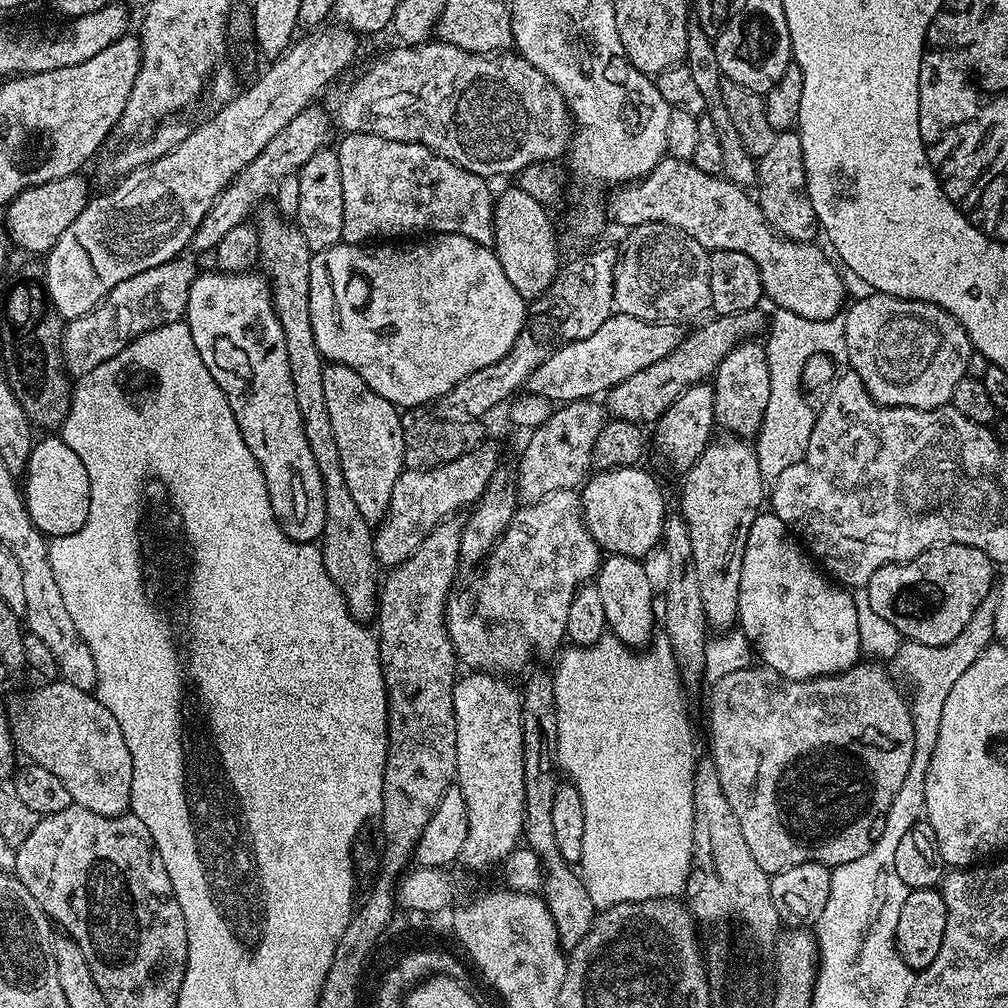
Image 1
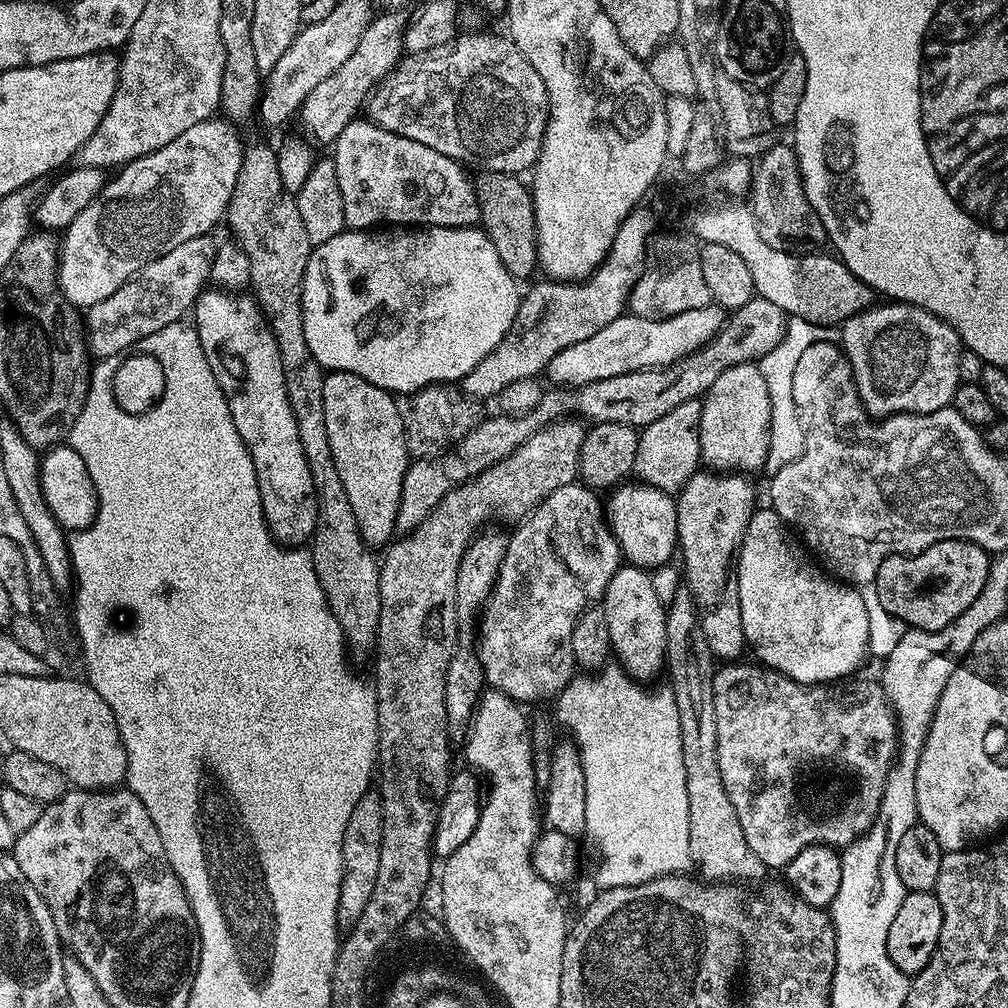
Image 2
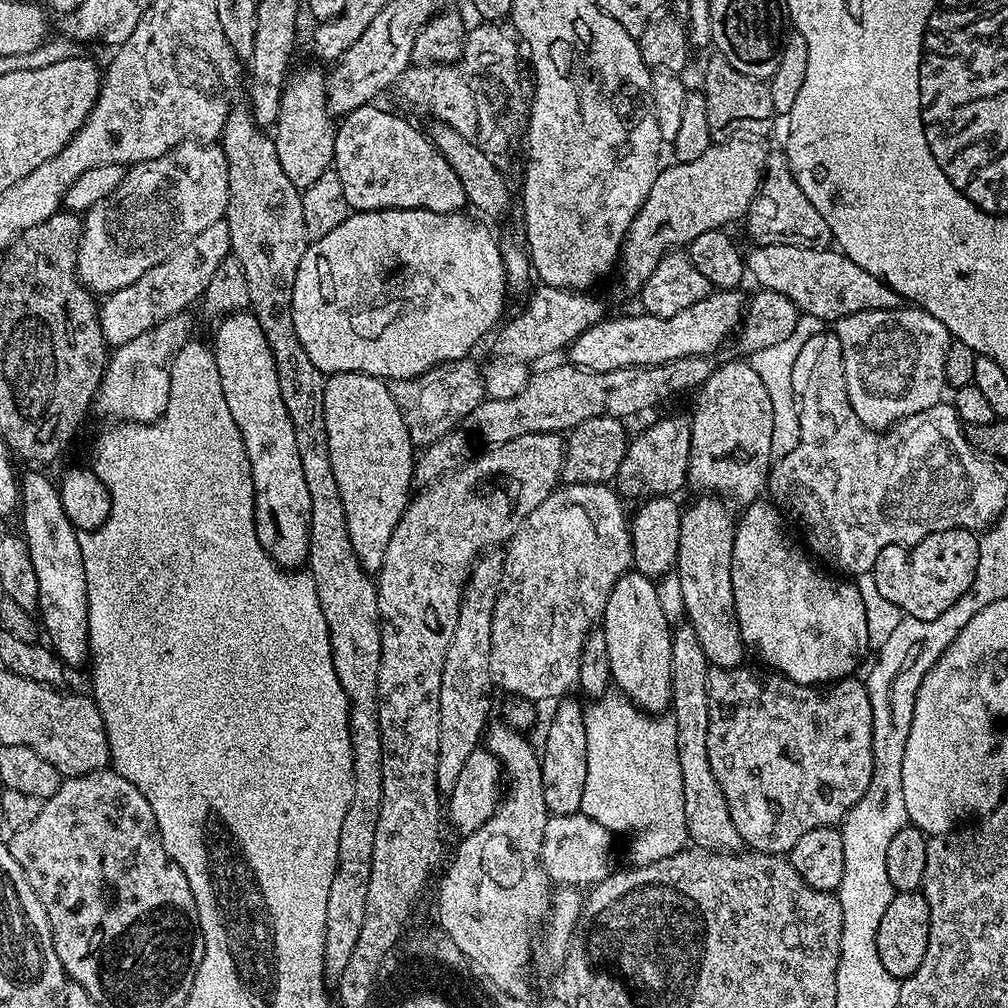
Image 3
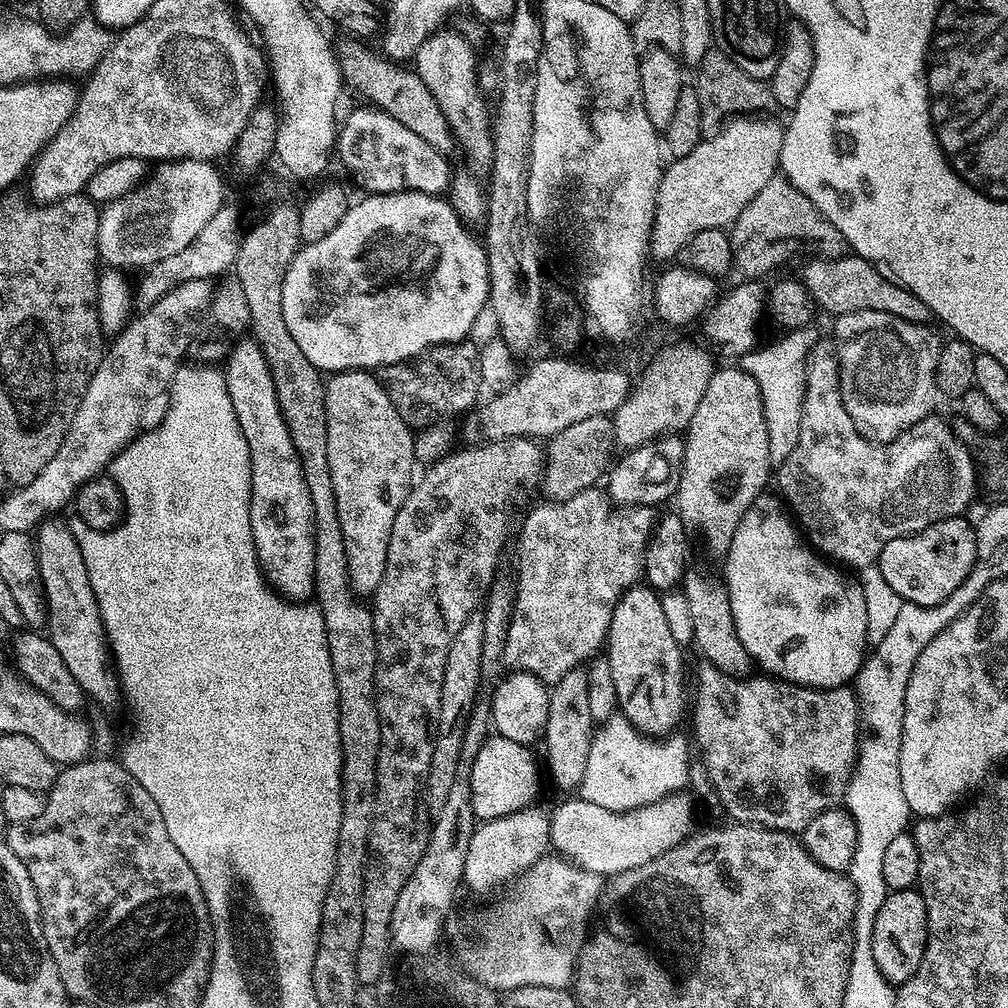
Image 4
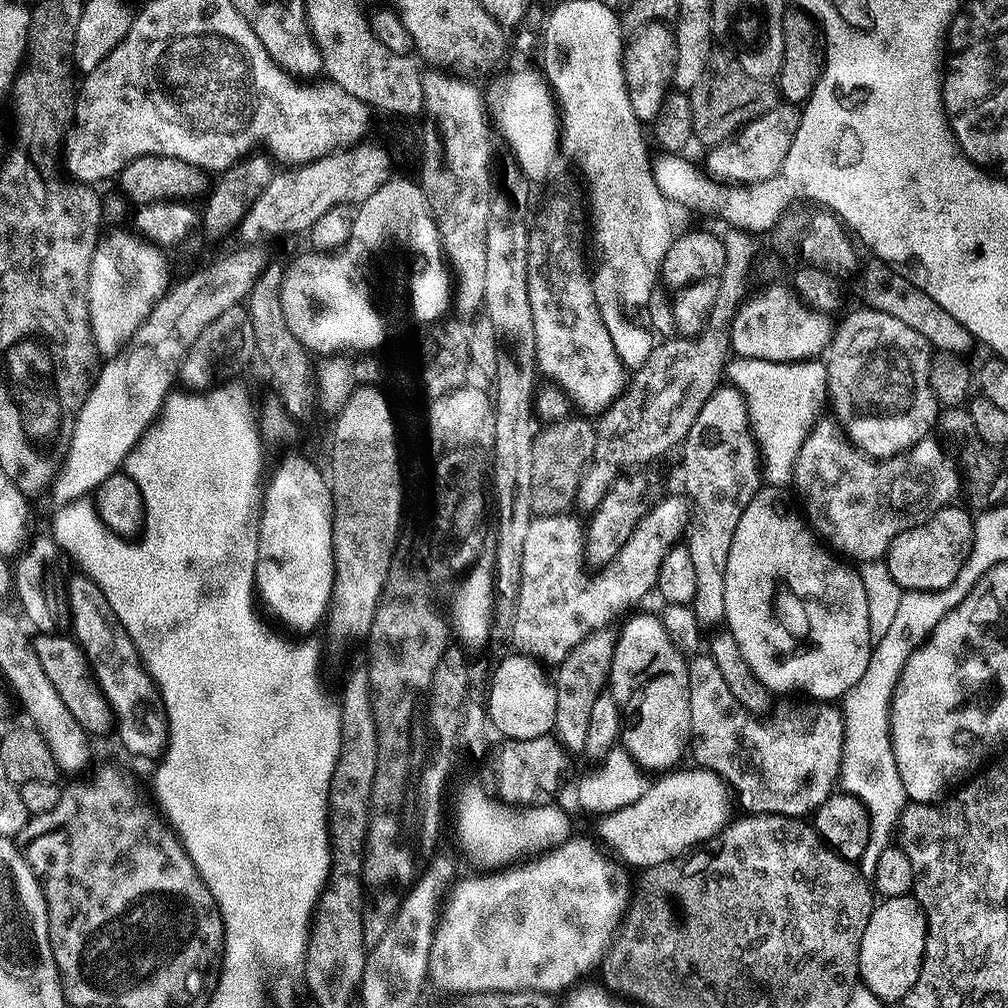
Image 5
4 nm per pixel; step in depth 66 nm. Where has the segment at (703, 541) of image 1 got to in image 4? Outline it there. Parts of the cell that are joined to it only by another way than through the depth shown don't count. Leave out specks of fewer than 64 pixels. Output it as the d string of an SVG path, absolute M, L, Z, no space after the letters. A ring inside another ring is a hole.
M685 571L682 590L686 594L686 602L690 602L690 615L694 621L694 638L692 644L701 652L703 659L709 664L718 666L728 676L747 678L753 675L754 661L751 654L742 646L742 638L738 638L738 630L734 626L734 614L730 610L728 587L719 575L711 576L708 572Z

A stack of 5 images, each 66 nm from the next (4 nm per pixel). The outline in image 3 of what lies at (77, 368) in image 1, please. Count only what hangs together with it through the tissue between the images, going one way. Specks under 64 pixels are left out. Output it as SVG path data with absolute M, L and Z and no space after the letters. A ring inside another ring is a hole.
M223 220L214 222L202 230L202 234L194 234L190 242L183 244L174 254L170 254L158 266L146 270L142 278L130 282L130 286L119 288L109 293L99 305L97 318L105 343L111 347L124 345L144 331L162 323L171 316L181 315L184 307L194 300L199 301L206 290L206 282L210 282L210 274L218 267L222 258L230 255L232 243L228 237L228 226Z

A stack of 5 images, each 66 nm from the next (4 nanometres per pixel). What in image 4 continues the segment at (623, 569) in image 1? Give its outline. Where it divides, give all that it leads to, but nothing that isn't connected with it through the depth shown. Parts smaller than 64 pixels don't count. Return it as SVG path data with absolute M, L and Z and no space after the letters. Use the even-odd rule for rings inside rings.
M633 586L631 588L625 588L620 594L620 600L614 606L614 614L610 618L610 626L608 627L608 639L606 641L606 658L610 662L610 674L614 674L614 690L616 691L616 698L618 701L619 715L627 718L631 724L633 724L638 731L644 736L651 736L653 738L664 738L672 732L680 724L680 719L685 719L686 716L686 700L684 704L684 662L680 658L680 652L682 652L682 646L678 642L674 642L674 637L670 634L666 623L666 617L662 614L662 602L660 596L657 595L653 589L647 586Z

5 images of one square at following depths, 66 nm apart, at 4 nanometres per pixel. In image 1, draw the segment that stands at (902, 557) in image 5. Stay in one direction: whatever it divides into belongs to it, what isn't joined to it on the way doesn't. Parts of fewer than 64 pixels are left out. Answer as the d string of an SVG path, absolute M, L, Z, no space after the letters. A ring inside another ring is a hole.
M941 544L935 548L927 548L921 556L916 556L913 560L907 560L905 564L887 564L878 570L874 570L874 574L866 586L870 594L870 606L873 607L874 613L878 614L879 617L884 618L886 622L890 622L891 625L896 626L905 641L913 640L926 646L946 646L950 642L954 642L954 638L958 638L958 634L962 634L962 630L966 628L966 622L970 622L970 618L974 618L978 606L982 606L982 602L993 595L994 576L992 580L992 568L994 569L994 561L982 550L978 550L974 546L966 546L965 544Z

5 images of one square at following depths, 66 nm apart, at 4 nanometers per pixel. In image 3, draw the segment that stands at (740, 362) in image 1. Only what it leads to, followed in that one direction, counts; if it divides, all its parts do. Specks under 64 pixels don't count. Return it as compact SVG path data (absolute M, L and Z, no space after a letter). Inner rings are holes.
M751 363L726 364L718 369L712 377L704 384L704 389L700 392L700 397L696 400L696 409L690 412L692 422L692 433L690 434L690 466L688 467L688 484L691 487L701 488L701 493L711 494L724 502L731 502L733 505L747 506L757 503L761 499L760 491L767 489L770 484L770 469L774 464L772 455L772 439L774 438L774 406L770 406L770 394L766 394L766 382L758 378L758 370L752 368Z

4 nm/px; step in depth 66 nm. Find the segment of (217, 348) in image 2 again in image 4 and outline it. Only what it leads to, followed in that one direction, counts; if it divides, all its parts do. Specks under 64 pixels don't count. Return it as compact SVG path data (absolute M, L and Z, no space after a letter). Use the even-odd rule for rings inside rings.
M240 338L233 343L222 371L238 426L244 430L246 446L250 450L252 501L248 521L260 570L265 580L284 599L307 601L313 595L316 582L314 510L298 454L292 451L290 430L284 428L282 412L276 406L276 391L268 374L268 363L262 350L256 347L255 340Z

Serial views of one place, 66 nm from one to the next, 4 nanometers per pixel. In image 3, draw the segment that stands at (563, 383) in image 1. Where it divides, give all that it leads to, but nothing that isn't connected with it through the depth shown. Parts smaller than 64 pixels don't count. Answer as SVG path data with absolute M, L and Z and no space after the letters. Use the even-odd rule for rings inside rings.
M716 290L713 291L707 298L705 298L702 302L698 302L694 306L690 306L686 310L682 310L678 314L674 314L670 318L666 318L662 320L657 316L650 316L647 314L639 314L640 316L620 316L617 320L611 320L611 318L605 318L600 321L599 324L595 324L593 328L590 330L586 330L582 335L579 336L577 340L575 340L572 345L567 349L566 356L569 361L575 367L582 368L586 372L614 372L619 368L651 368L653 366L663 366L666 364L671 364L673 362L684 362L687 361L687 356L708 356L711 352L716 352L720 347L724 344L724 339L727 338L728 335L735 333L737 329L739 329L742 323L742 313L746 308L746 300L745 297L740 297L741 293L736 290Z

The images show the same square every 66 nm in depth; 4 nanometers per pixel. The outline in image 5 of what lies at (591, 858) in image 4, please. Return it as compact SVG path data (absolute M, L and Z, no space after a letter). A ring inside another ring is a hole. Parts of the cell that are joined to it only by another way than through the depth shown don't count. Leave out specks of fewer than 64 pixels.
M691 767L661 775L664 777L657 784L647 785L642 798L601 819L604 820L600 824L601 838L617 852L615 855L625 865L634 864L643 870L675 856L683 856L719 834L733 819L734 800L732 802L728 797L730 788L724 777L708 768Z

